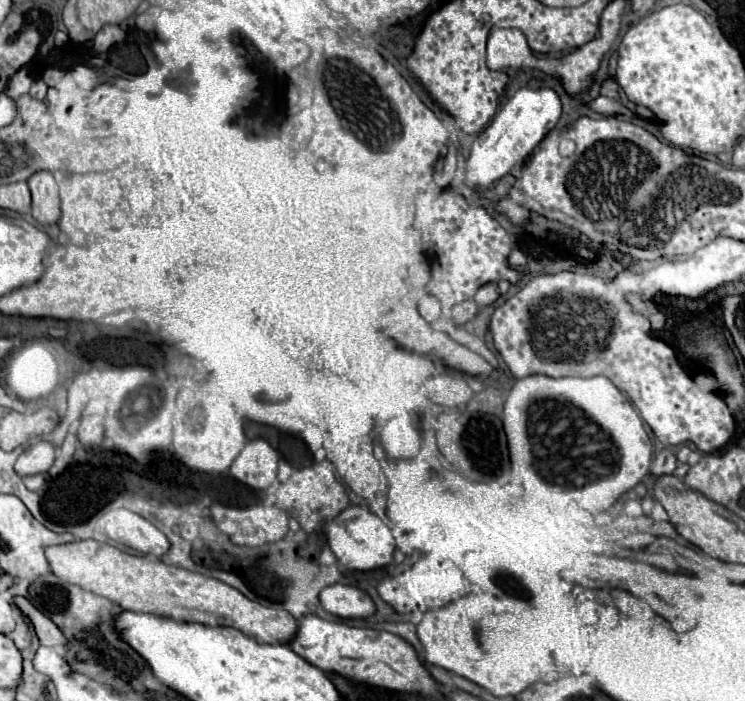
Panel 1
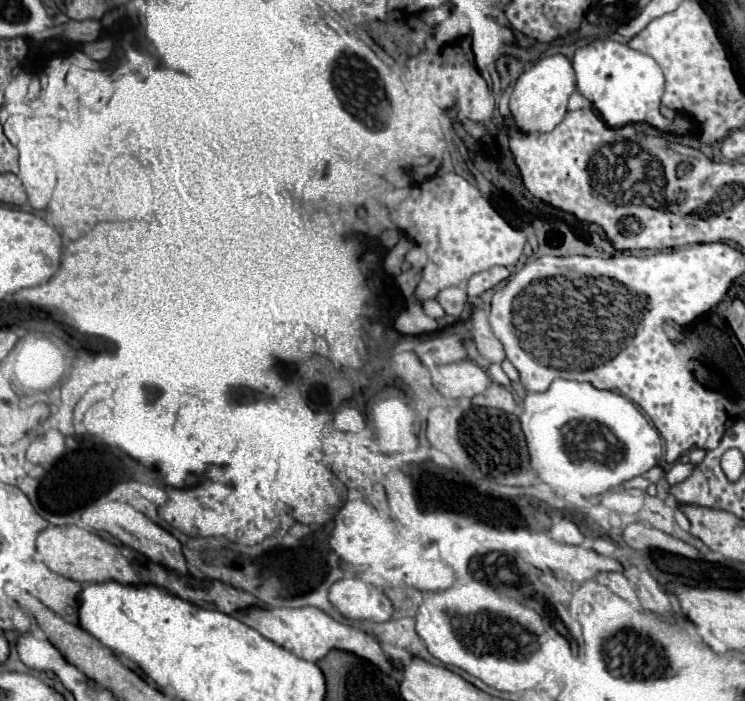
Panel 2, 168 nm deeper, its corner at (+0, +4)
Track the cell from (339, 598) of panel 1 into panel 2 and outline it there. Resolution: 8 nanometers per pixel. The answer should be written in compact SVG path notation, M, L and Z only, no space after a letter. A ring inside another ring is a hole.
M360 578L340 580L330 588L330 602L350 620L386 622L392 618L392 600L382 588L362 582Z

